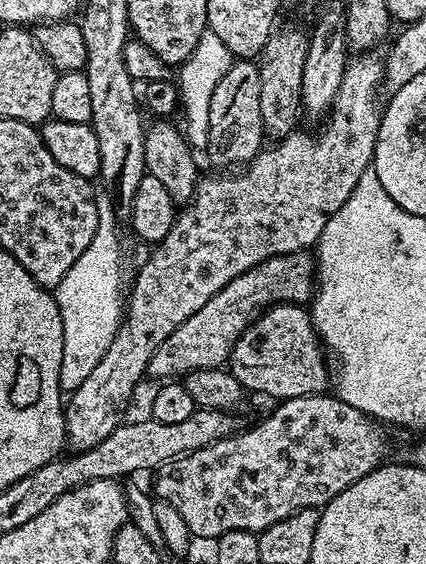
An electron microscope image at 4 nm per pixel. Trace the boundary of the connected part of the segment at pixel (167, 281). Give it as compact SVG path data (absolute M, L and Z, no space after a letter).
M358 54L358 56L347 63L344 70L344 78L338 87L338 93L334 99L334 107L330 109L325 117L322 129L313 136L310 132L302 132L303 130L295 130L289 132L288 135L281 137L271 146L263 147L262 151L245 165L241 170L235 171L233 174L214 174L218 176L203 175L197 186L194 187L194 199L189 204L185 205L175 215L174 225L172 230L168 230L168 234L159 244L153 249L154 252L142 264L142 269L138 272L138 277L134 280L134 289L129 289L128 303L124 308L124 315L121 324L118 326L116 338L112 338L112 346L108 346L108 354L104 354L104 358L100 358L100 363L97 364L96 370L92 370L92 374L88 374L88 378L75 392L69 393L68 399L64 404L66 414L66 443L75 453L83 452L84 450L92 450L92 446L96 446L100 442L104 442L104 438L108 438L108 434L112 434L112 430L116 430L118 425L123 423L126 412L126 407L130 404L130 399L134 396L134 387L142 380L142 375L147 375L150 359L152 354L156 354L156 350L160 346L160 342L164 342L164 338L168 338L168 334L172 334L184 322L188 322L188 318L192 318L192 314L196 314L196 310L200 310L200 306L204 306L204 302L208 302L216 294L220 294L220 290L224 290L224 286L228 286L228 282L232 282L232 278L236 278L240 274L244 274L248 270L252 270L260 262L264 262L268 258L276 258L284 254L292 254L293 252L304 252L313 249L317 245L320 234L324 230L324 226L328 226L328 218L332 218L332 214L336 214L336 210L340 210L340 206L344 206L344 202L348 202L348 198L352 194L352 190L356 190L356 182L360 182L360 174L364 174L364 170L372 167L374 158L374 147L376 146L376 138L378 137L378 127L382 121L380 115L380 104L378 108L377 100L380 97L380 88L382 82L382 70L384 60L378 54Z

